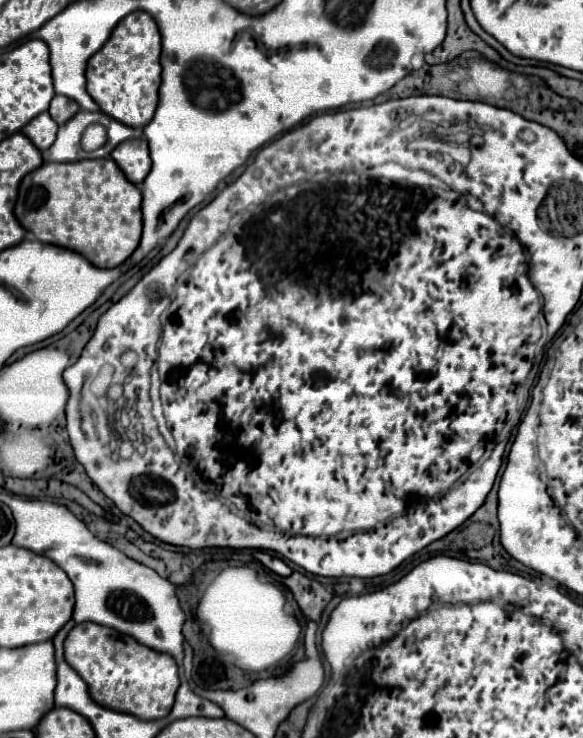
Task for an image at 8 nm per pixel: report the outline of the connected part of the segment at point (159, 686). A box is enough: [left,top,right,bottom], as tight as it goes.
[65,623,179,721]

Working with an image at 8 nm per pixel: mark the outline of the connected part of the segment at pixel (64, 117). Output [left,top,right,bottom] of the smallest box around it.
[49,95,79,125]

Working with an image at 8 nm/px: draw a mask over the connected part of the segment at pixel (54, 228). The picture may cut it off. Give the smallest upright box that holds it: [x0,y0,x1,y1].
[15,159,143,267]

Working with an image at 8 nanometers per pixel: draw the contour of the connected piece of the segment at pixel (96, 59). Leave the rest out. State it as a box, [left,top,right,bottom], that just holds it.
[87,11,161,127]

